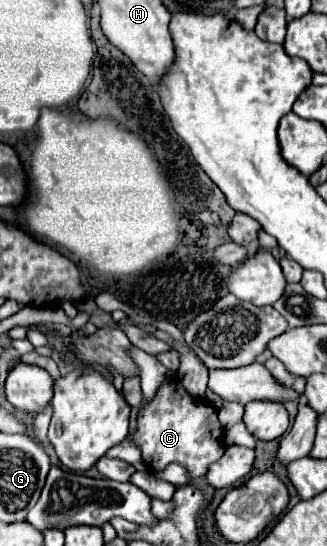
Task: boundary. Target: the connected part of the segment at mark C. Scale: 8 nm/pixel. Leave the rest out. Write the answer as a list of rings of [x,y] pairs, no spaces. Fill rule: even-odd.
[[[171,381],[159,389],[155,399],[139,409],[137,433],[133,435],[135,445],[141,449],[143,463],[151,471],[163,471],[169,463],[177,461],[187,467],[191,477],[203,477],[209,471],[209,465],[223,455],[223,429],[217,421],[217,411],[211,405],[197,403],[179,381]]]

